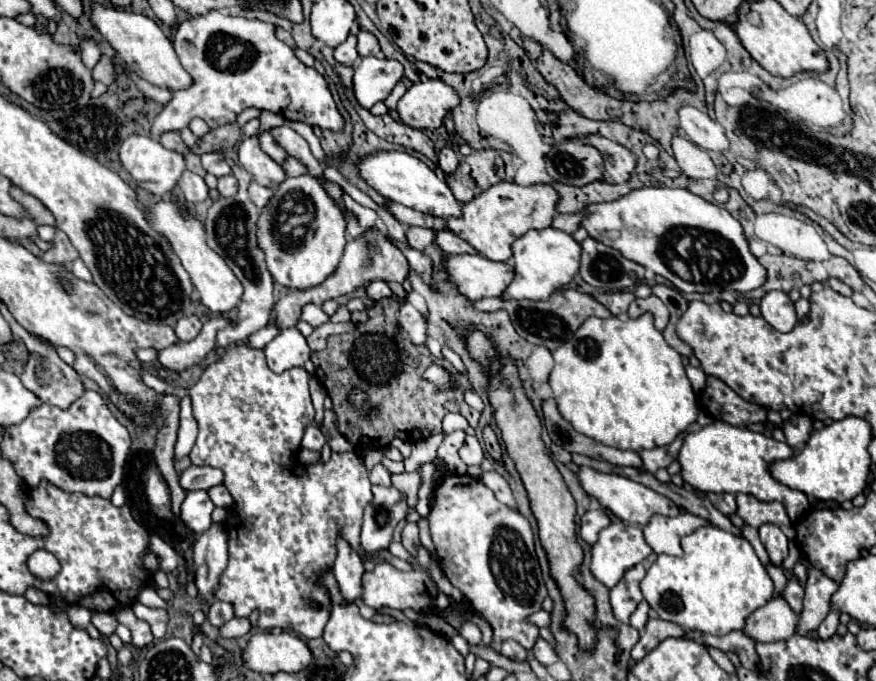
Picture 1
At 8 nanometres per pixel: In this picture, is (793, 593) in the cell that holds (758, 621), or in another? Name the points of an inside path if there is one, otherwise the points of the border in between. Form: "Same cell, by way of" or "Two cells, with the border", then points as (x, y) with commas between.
Two cells, with the border (780, 595), (783, 596), (783, 598), (787, 601), (787, 604), (789, 604), (791, 610), (793, 610), (793, 612), (796, 612), (799, 615)

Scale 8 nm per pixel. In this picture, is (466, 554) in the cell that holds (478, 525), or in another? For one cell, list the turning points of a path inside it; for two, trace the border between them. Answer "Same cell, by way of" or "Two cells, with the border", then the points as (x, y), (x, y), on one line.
Same cell, by way of (480, 543)

